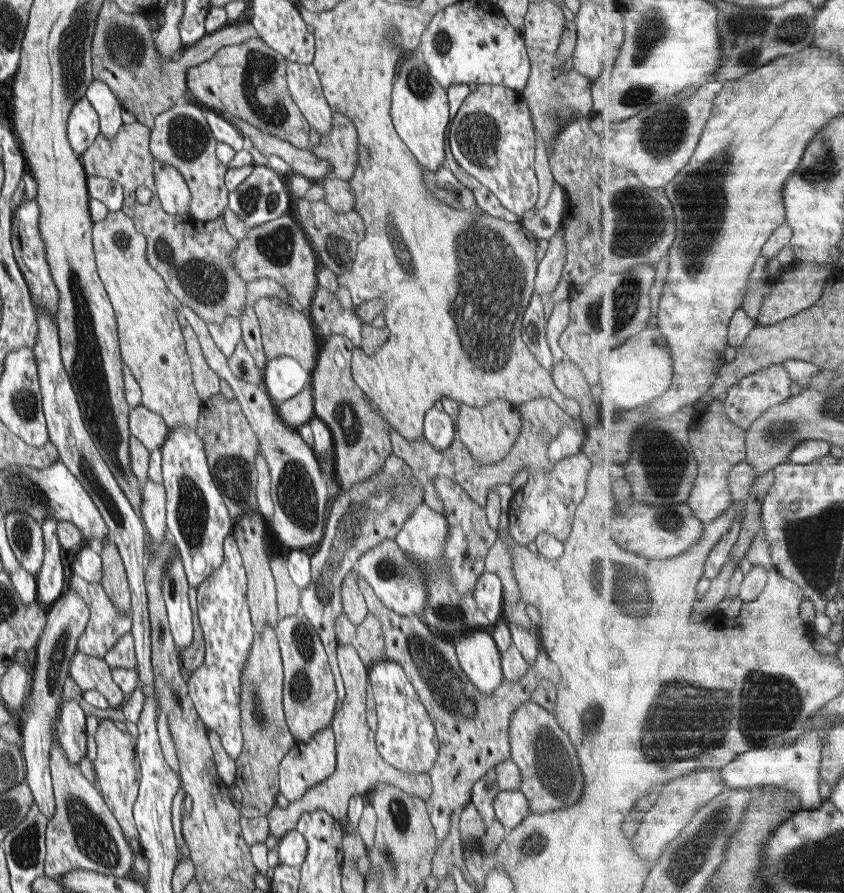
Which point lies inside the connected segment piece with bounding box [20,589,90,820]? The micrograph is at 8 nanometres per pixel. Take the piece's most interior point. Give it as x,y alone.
68,616

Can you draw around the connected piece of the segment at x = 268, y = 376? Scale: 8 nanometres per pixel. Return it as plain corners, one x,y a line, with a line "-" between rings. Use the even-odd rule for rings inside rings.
292,355
268,359
263,370
265,390
272,402
280,404
300,395
308,382
308,374

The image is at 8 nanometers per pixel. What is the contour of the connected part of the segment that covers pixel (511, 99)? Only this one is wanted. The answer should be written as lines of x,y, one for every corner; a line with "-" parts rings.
479,84
451,119
446,142
456,162
470,176
488,187
510,212
522,217
539,197
534,131
529,108
518,91
502,85

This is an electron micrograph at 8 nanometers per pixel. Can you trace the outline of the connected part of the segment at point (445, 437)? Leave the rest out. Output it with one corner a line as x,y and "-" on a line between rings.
436,408
428,410
423,420
424,436
437,451
444,450
457,436
456,423
446,412

